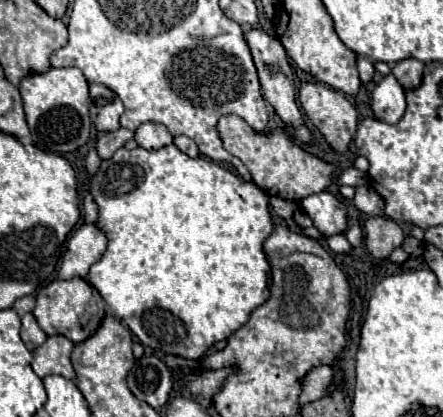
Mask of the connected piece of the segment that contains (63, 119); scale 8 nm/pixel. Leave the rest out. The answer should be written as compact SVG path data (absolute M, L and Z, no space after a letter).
M78 67L48 69L46 73L28 75L20 83L20 95L24 101L26 121L36 147L48 153L70 153L82 147L90 137L90 117L88 117L88 83Z

